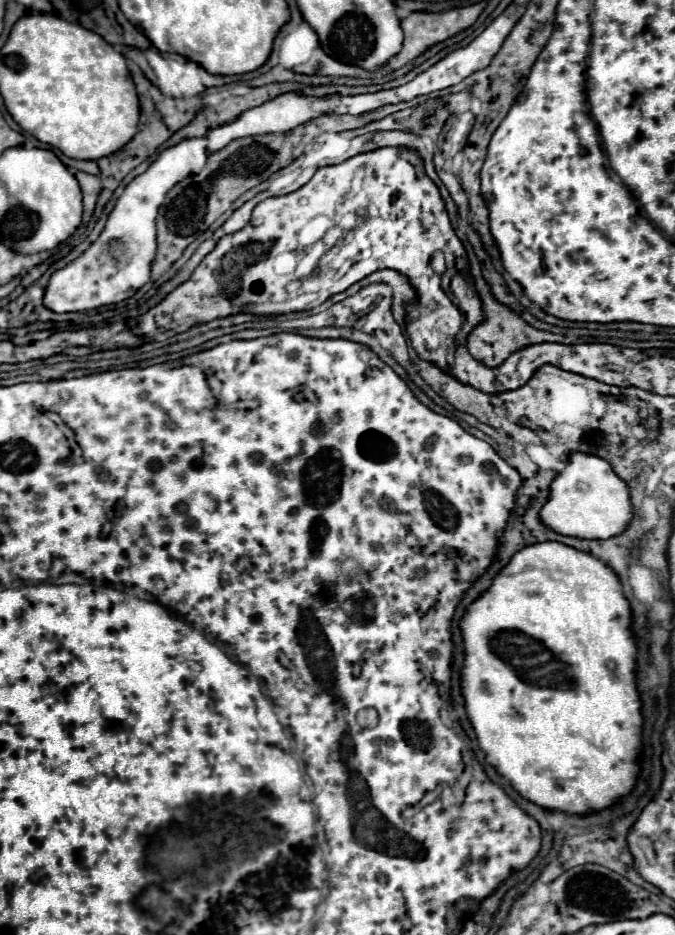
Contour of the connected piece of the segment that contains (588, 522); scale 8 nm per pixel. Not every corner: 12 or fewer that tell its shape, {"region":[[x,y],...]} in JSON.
{"region":[[568,455],[540,509],[560,535],[610,539],[632,519],[608,461]]}

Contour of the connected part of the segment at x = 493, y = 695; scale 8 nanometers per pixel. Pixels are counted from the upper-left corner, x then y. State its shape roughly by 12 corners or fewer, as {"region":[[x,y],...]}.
{"region":[[558,541],[468,605],[460,689],[532,803],[628,795],[630,603]]}

